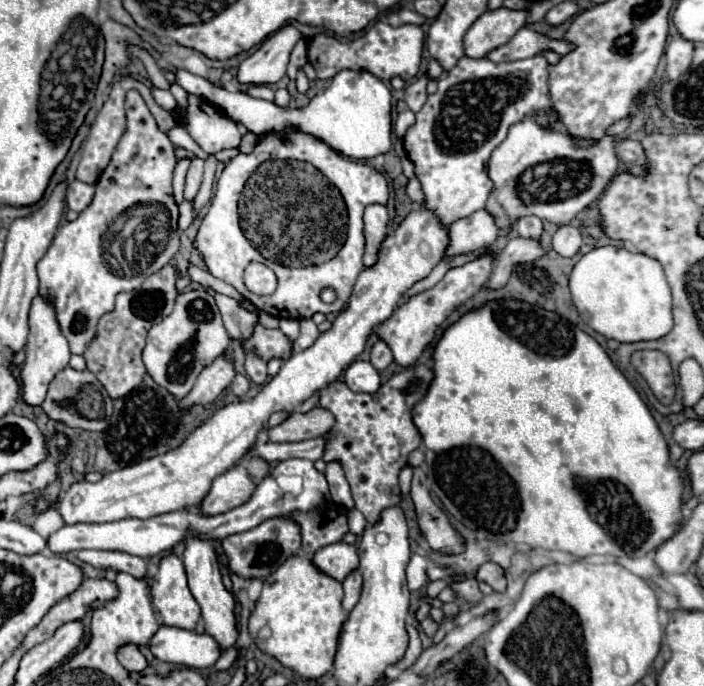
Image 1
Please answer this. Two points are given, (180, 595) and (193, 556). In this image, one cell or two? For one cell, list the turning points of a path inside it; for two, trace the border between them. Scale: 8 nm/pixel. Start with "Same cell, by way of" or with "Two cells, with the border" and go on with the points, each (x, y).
Two cells, with the border (181, 558), (186, 569), (188, 588), (201, 610), (200, 624)

